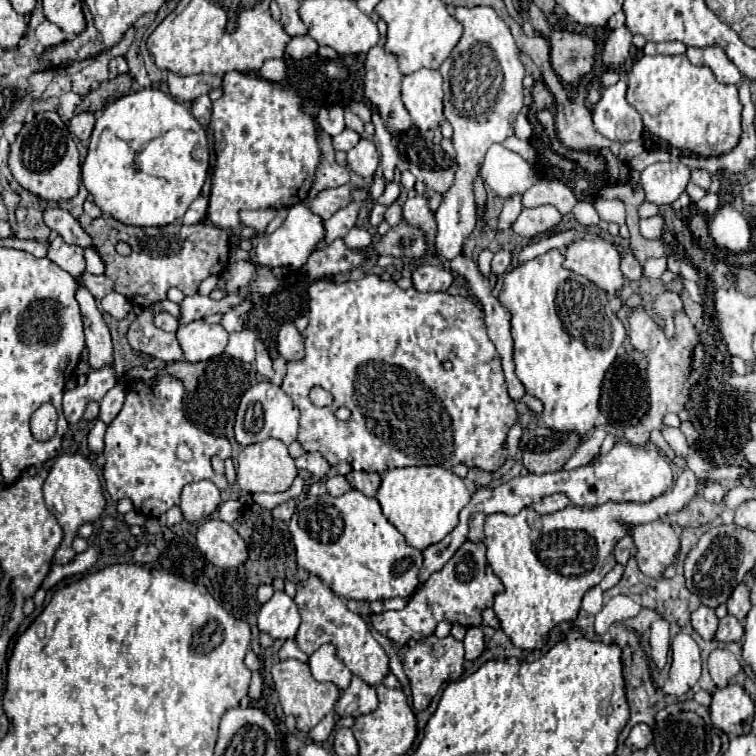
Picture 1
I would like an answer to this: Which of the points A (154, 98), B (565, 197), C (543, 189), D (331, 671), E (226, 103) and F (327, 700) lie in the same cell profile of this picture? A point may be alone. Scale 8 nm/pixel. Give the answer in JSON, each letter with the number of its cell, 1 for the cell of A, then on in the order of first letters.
{"A":1,"B":2,"C":2,"D":3,"E":4,"F":5}

